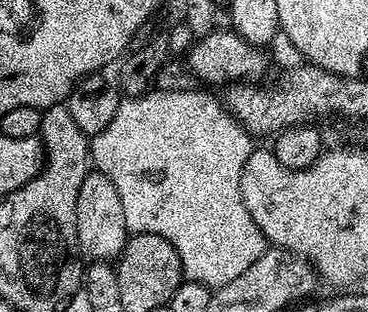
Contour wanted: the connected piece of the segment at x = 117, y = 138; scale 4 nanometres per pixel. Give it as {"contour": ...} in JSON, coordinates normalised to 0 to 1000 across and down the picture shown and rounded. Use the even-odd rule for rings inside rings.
{"contour":[[[408,285],[394,295],[391,304],[364,304],[359,311],[332,314],[323,349],[313,362],[313,375],[302,388],[302,401],[291,401],[291,413],[280,413],[280,426],[250,436],[247,446],[247,522],[255,538],[266,548],[277,548],[291,567],[302,567],[302,580],[323,606],[323,631],[334,641],[334,696],[340,699],[340,734],[342,744],[375,753],[378,747],[421,747],[432,760],[443,760],[454,772],[465,772],[465,785],[476,785],[476,798],[486,811],[486,837],[492,840],[492,865],[497,872],[500,891],[519,907],[546,907],[554,920],[571,926],[587,926],[617,913],[628,901],[639,901],[639,888],[649,888],[649,875],[660,875],[660,862],[671,862],[693,837],[704,837],[704,824],[726,801],[726,769],[720,750],[704,734],[704,721],[693,721],[693,708],[682,696],[682,683],[671,683],[671,657],[660,657],[655,641],[655,609],[649,606],[649,567],[655,564],[655,545],[660,529],[671,529],[671,503],[693,478],[693,446],[690,436],[679,433],[644,381],[636,375],[622,353],[614,349],[609,327],[598,314],[590,317],[579,304],[565,304],[557,292],[543,292],[543,285],[527,285],[519,292],[432,292],[424,285]]]}

